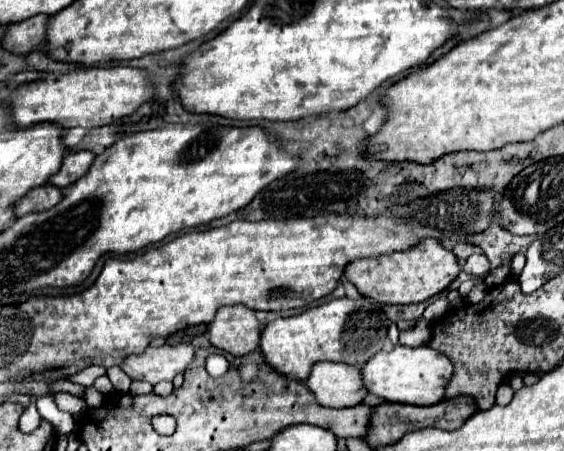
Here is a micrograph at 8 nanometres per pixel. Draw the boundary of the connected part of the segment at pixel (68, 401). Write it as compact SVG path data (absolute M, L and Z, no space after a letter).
M56 392L54 394L54 402L60 410L64 412L70 412L70 414L76 414L76 412L86 412L88 404L78 398L78 396L72 396L72 394L66 394L66 392Z

